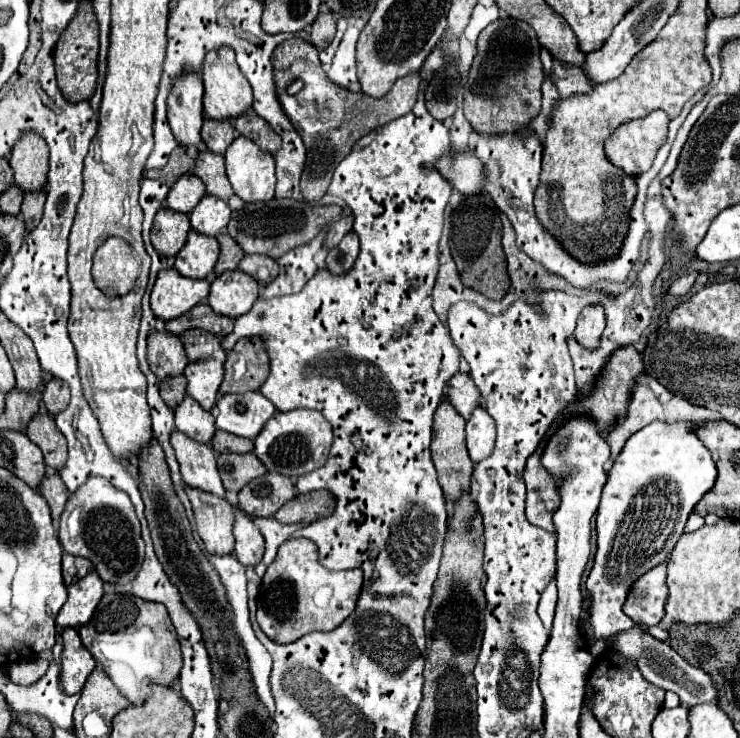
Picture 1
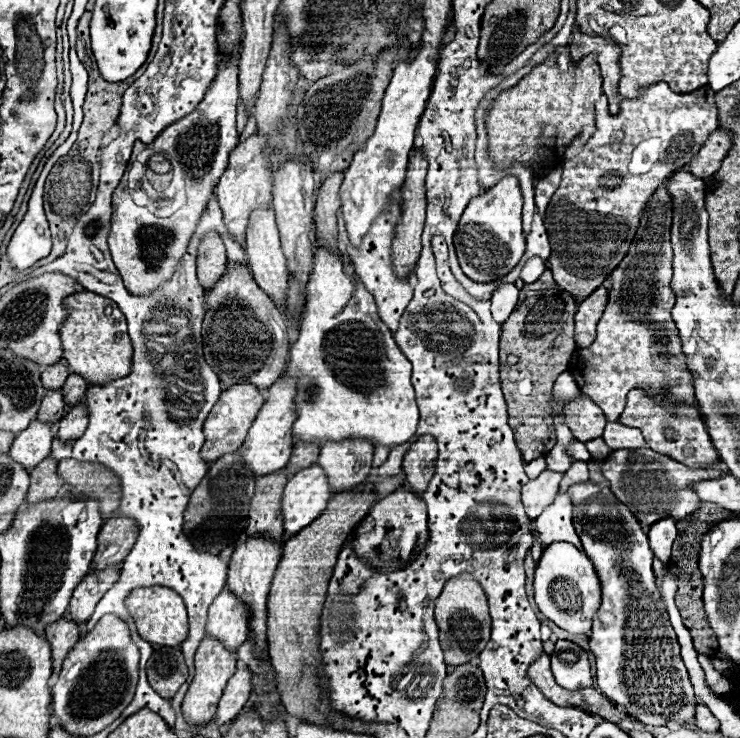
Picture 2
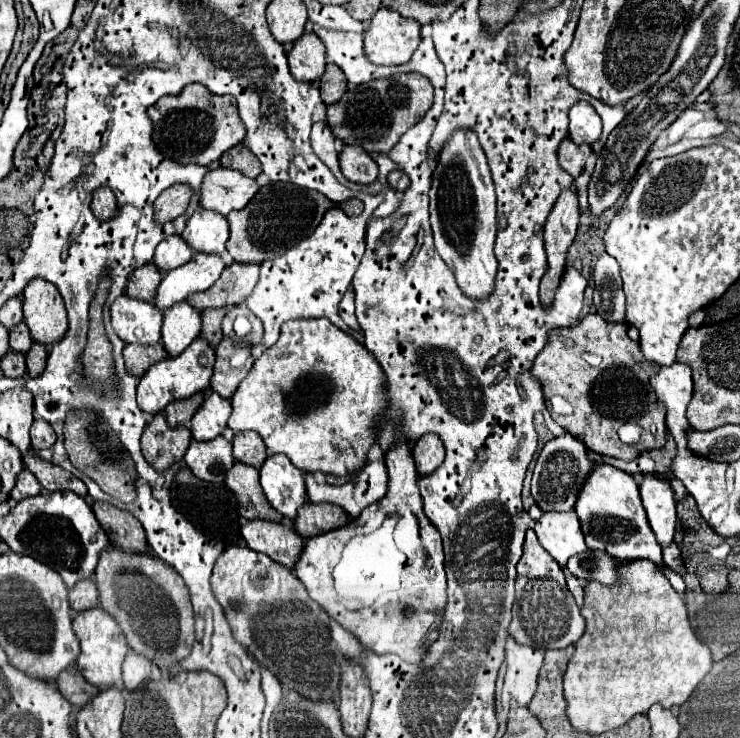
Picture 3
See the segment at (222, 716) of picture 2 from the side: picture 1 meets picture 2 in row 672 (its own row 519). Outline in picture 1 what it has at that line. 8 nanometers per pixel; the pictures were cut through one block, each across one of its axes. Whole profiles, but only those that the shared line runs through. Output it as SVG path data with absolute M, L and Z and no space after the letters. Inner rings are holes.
M234 508L234 554L240 564L256 566L264 554L264 538L260 530L254 526L252 518L246 516L240 508Z

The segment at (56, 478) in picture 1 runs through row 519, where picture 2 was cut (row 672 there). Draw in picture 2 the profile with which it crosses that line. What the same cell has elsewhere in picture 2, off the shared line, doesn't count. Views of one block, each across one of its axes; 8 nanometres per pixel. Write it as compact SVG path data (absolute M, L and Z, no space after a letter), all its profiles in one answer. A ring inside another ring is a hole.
M64 614L64 618L46 628L44 636L52 646L52 674L58 674L68 650L72 650L74 642L80 638L80 628Z

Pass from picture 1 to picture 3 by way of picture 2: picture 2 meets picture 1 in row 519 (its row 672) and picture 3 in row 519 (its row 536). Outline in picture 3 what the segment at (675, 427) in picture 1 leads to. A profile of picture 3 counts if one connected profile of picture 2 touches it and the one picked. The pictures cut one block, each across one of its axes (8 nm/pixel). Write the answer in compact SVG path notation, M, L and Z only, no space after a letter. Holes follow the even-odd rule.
M594 466L580 490L576 502L576 514L582 524L586 546L592 550L604 550L620 560L646 558L654 564L662 562L662 548L648 526L644 506L640 502L638 484L632 474L626 474L614 466Z

